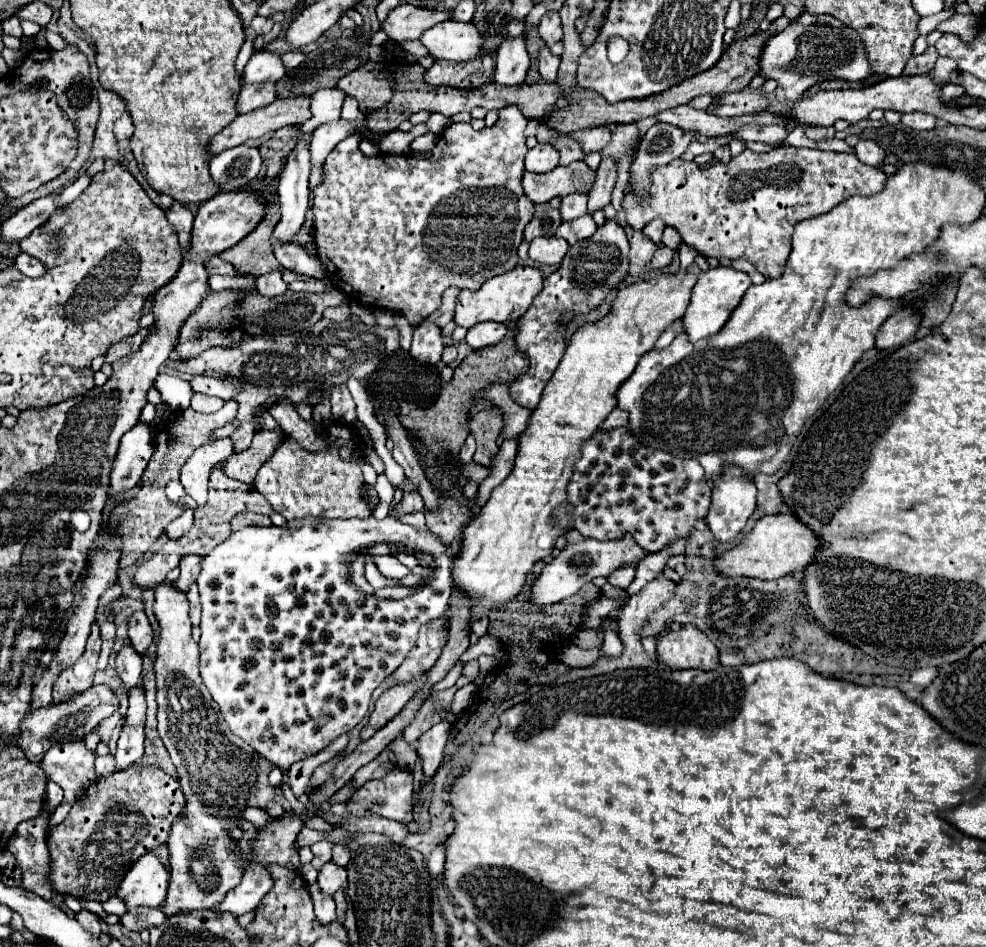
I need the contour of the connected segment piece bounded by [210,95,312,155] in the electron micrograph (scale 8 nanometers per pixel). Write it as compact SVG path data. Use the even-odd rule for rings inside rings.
M298 95L298 97L282 97L282 99L276 99L274 103L266 105L266 107L260 107L256 111L250 111L250 113L244 113L244 115L238 115L228 127L224 127L212 141L210 141L210 153L216 155L216 153L222 153L226 149L232 149L236 145L242 145L250 139L258 139L270 131L276 131L280 127L288 127L288 125L304 125L308 119L310 119L310 97L312 95Z

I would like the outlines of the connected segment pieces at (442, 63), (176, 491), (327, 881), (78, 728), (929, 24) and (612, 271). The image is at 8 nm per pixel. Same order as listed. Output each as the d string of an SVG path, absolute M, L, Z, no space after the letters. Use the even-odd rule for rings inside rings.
M484 55L472 63L452 63L446 59L434 59L432 67L424 71L424 81L428 85L444 85L454 89L476 89L492 77L494 59Z
M179 480L169 482L165 488L165 493L168 499L172 502L177 502L180 498L186 495Z
M326 863L320 869L318 885L326 895L334 895L338 889L346 887L346 869L342 869L342 867L334 865L334 863Z
M92 685L88 691L84 691L84 695L76 695L76 699L70 699L68 703L28 711L28 715L22 719L16 747L24 751L28 761L40 763L50 747L58 743L70 743L88 735L102 719L110 717L116 709L118 709L118 697L112 693L112 689L106 685Z
M952 3L948 9L932 15L932 17L922 17L922 19L920 19L920 33L924 33L922 29L936 29L942 21L950 19L954 13L956 13L956 3Z
M606 219L606 223L598 227L598 231L590 239L572 245L558 269L544 279L544 289L536 295L532 307L518 321L520 331L516 333L516 345L530 359L528 371L520 375L514 383L510 383L512 399L518 405L530 411L536 409L542 389L550 381L564 355L566 327L558 325L558 317L566 311L574 311L574 315L590 313L606 299L610 291L614 291L614 287L620 287L622 279L628 275L628 249L630 245L624 229L618 225L616 219Z

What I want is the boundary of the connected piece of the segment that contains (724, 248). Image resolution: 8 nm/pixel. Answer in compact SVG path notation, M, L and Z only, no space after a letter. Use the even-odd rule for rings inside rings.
M776 147L768 153L754 153L750 149L732 157L728 165L720 161L712 161L704 167L694 161L676 159L668 165L654 167L650 171L650 193L648 199L636 199L634 191L626 191L622 199L622 207L626 211L626 219L634 229L642 229L650 219L662 219L666 225L674 227L682 241L694 247L704 257L714 259L738 259L744 257L766 277L776 279L782 275L786 259L790 255L792 231L794 225L814 217L828 213L838 203L852 195L872 195L882 191L886 175L876 169L860 163L854 153L832 153L818 149L796 149L796 147Z

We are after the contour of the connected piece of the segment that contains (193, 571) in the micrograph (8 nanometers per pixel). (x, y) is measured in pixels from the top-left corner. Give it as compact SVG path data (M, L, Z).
M184 555L180 559L180 579L174 583L180 591L186 591L190 587L192 581L196 581L198 573L200 573L200 561L202 557L200 555Z

